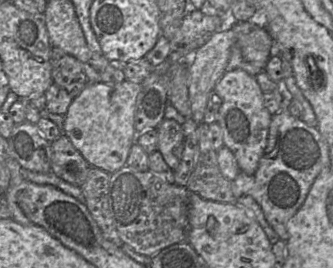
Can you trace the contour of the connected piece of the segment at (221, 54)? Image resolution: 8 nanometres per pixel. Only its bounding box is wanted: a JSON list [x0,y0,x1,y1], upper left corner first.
[189,29,235,123]

